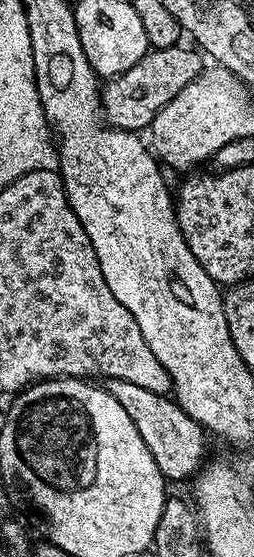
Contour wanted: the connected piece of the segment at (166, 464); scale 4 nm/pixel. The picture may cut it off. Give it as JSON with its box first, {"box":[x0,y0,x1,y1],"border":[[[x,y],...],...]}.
{"box":[104,378,208,483],"border":[[[107,378],[104,388],[118,401],[120,408],[128,412],[132,424],[136,424],[136,432],[148,444],[148,452],[152,452],[152,460],[160,468],[160,472],[171,483],[178,482],[181,478],[193,479],[203,469],[206,454],[206,441],[208,435],[202,425],[192,416],[188,416],[173,397],[148,392],[148,388],[140,388],[140,384],[132,384],[129,380],[116,380]]]}

